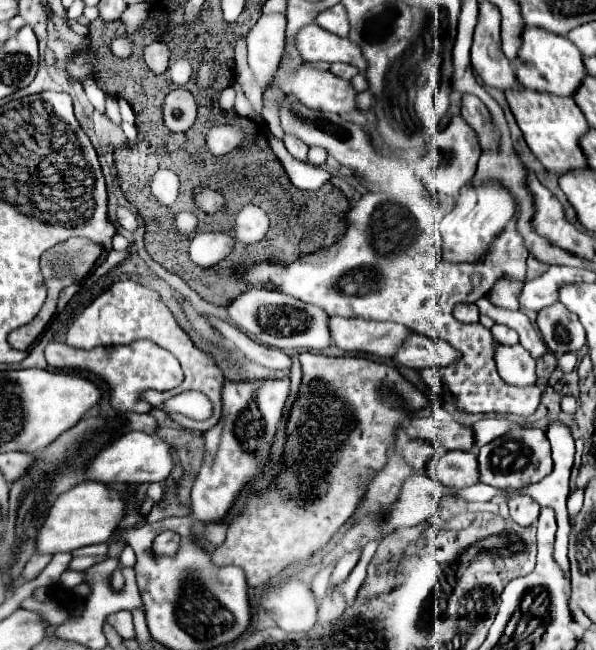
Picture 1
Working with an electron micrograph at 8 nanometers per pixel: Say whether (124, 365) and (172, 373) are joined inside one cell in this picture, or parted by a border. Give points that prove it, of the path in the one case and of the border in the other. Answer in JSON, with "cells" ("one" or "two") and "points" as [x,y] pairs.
{"cells":"one","points":[[148,360]]}

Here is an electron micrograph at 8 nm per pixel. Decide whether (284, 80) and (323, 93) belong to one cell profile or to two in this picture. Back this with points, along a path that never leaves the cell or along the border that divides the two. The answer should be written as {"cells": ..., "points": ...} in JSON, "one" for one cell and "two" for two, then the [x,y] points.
{"cells":"one","points":[[304,88]]}

